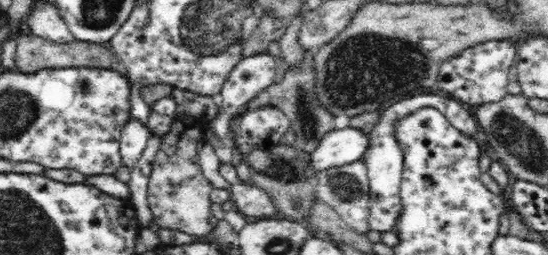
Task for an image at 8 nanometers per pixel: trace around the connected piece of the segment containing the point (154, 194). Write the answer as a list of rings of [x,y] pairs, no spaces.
[[[177,117],[173,129],[163,135],[163,143],[153,160],[148,183],[147,200],[153,220],[165,229],[176,229],[194,236],[206,236],[215,229],[218,220],[211,212],[213,186],[205,179],[197,159],[197,141],[203,137],[205,129],[185,129],[203,127],[207,121],[189,117]]]

